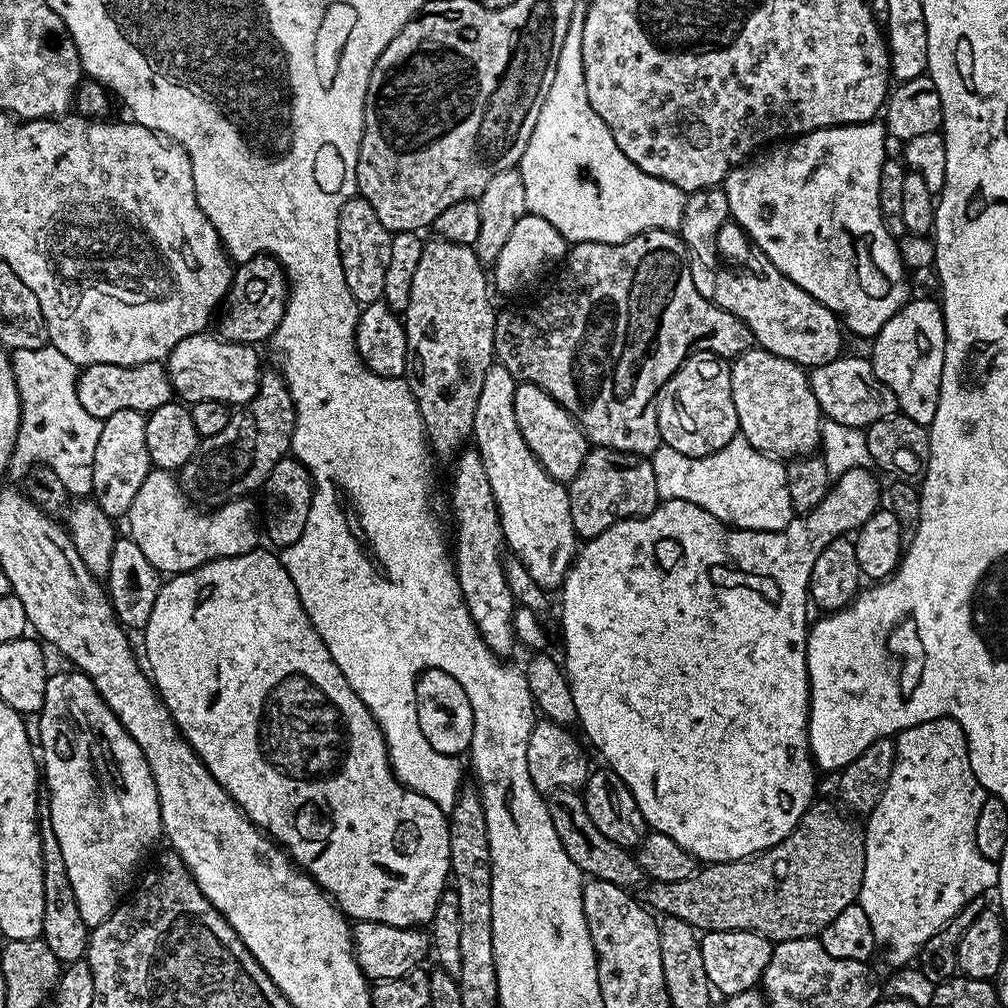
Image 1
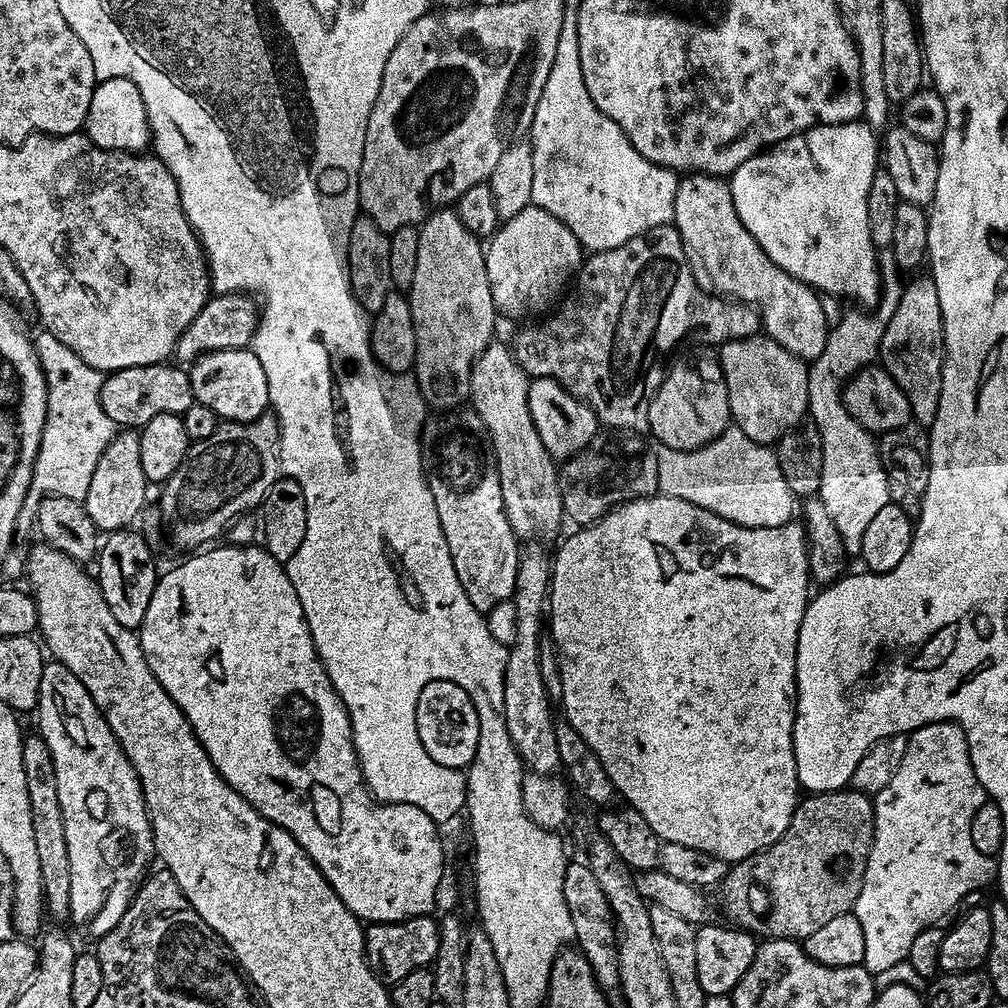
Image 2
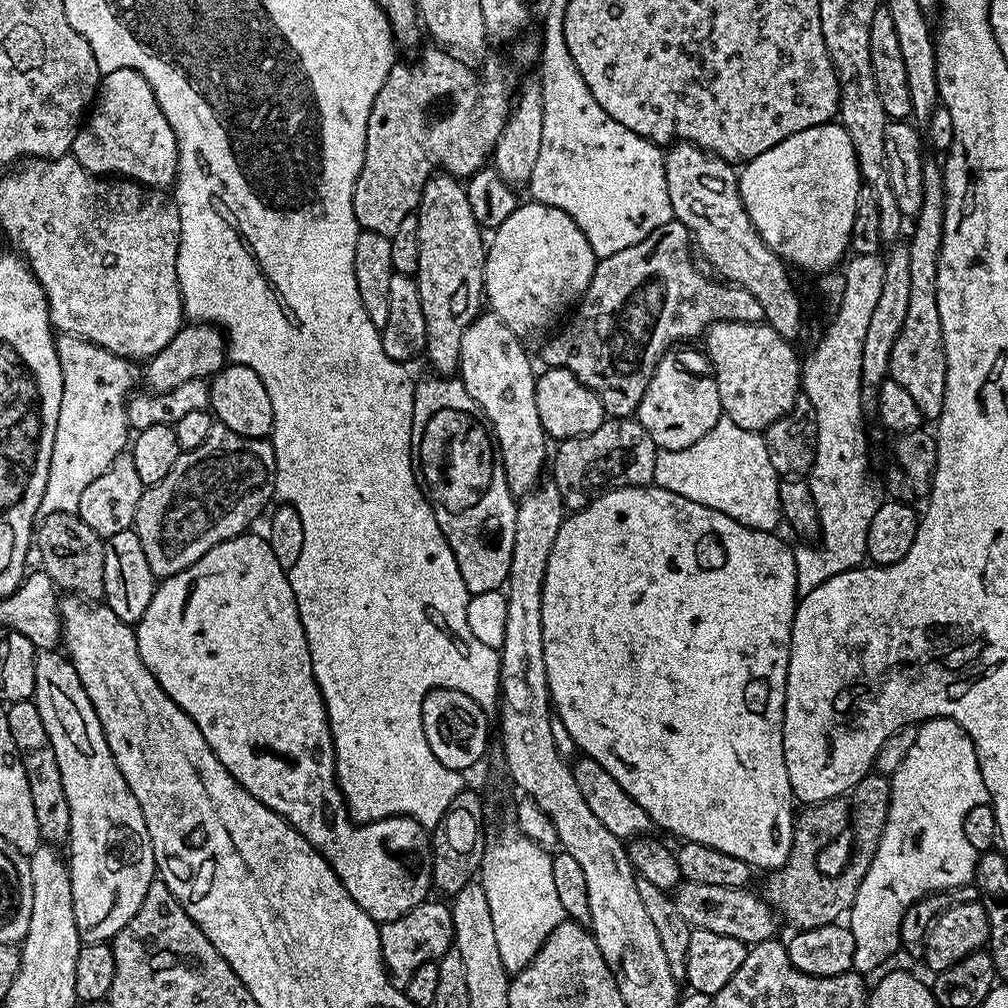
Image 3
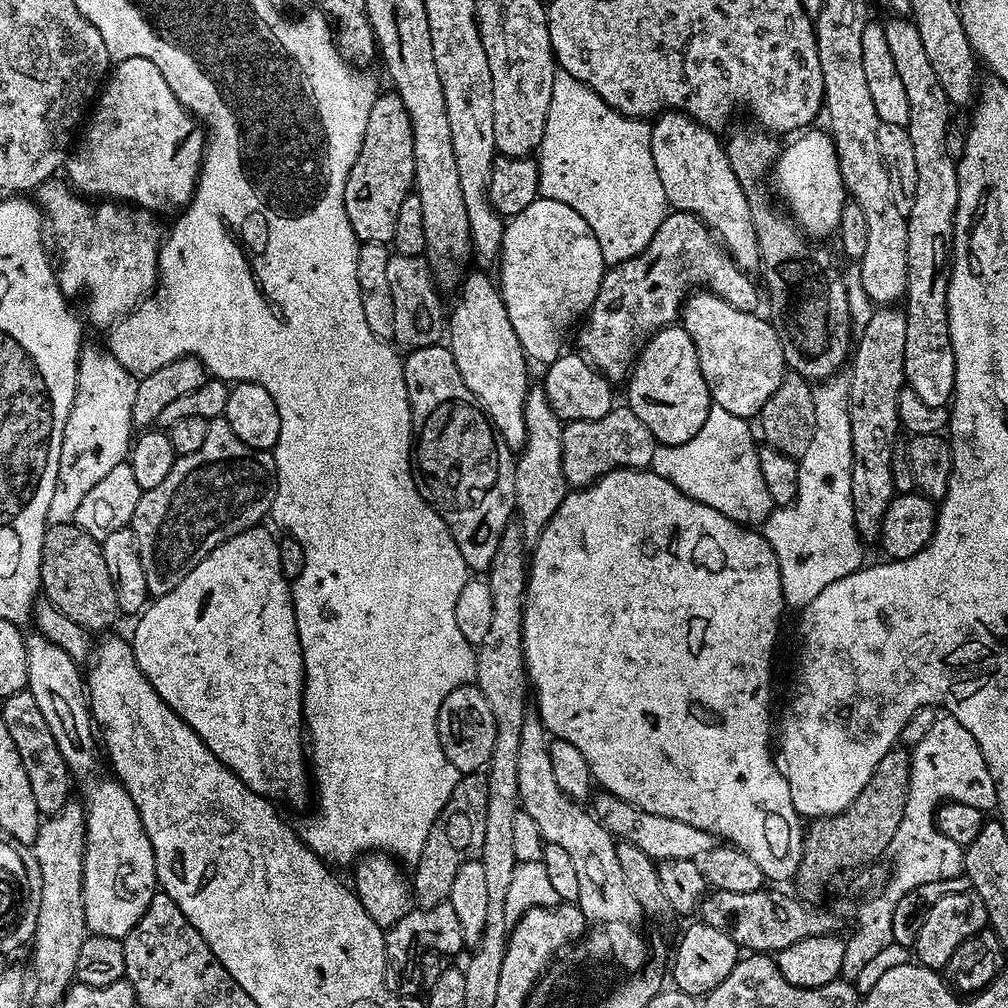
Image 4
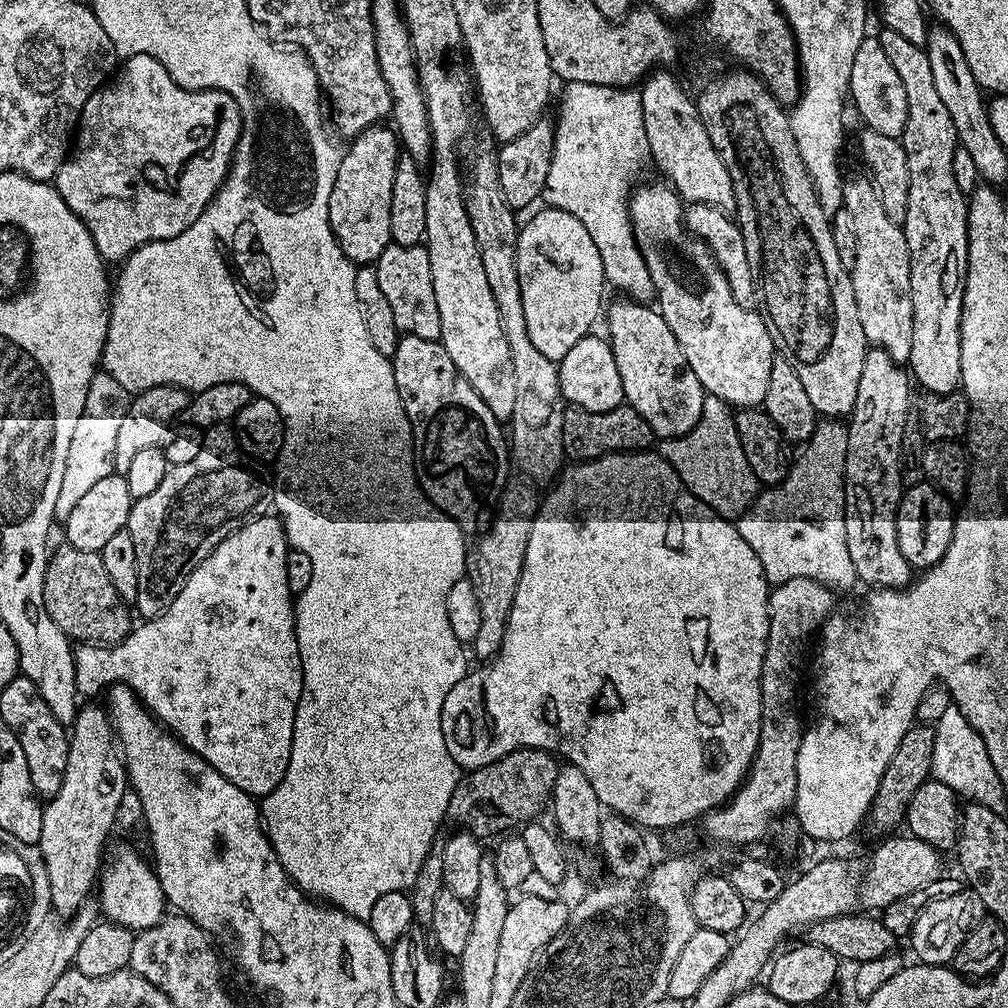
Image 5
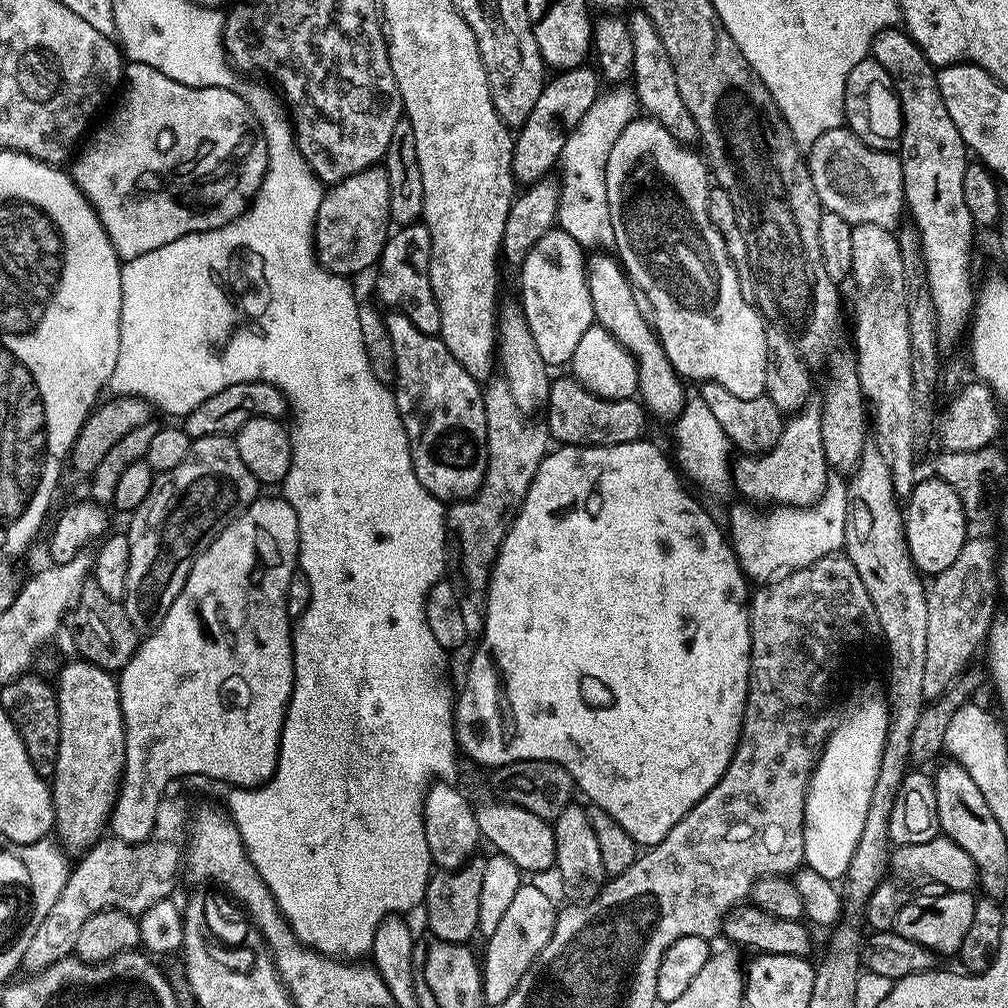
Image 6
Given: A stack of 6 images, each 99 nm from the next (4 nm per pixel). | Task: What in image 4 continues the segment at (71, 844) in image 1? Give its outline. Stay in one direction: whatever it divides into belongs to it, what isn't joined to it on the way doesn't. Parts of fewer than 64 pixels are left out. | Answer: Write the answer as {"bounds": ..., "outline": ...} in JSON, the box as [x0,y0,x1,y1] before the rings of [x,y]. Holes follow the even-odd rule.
{"bounds":[24,635,158,938],"outline":[[[29,635],[24,645],[28,675],[26,690],[42,709],[42,715],[50,726],[50,734],[54,734],[54,742],[58,742],[58,750],[62,750],[62,758],[66,758],[69,772],[77,777],[88,776],[96,768],[98,736],[94,731],[94,721],[88,707],[86,680],[82,675],[82,668],[80,672],[81,665],[72,660],[70,654],[62,650],[62,646],[54,646],[42,635]],[[115,778],[109,780],[88,780],[84,784],[84,865],[82,866],[82,906],[89,933],[93,936],[123,938],[146,914],[150,898],[158,891],[154,850],[150,838],[142,826],[142,818],[125,790]]]}

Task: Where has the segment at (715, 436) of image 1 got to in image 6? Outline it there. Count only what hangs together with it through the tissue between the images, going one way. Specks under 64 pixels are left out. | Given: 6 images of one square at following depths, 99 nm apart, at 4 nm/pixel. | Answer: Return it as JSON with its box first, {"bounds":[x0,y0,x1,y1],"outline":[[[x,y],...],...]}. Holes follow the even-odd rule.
{"bounds":[586,255,685,422],"outline":[[[589,255],[586,260],[592,319],[599,327],[604,328],[610,334],[614,334],[616,341],[636,359],[637,389],[640,403],[651,415],[653,412],[658,419],[668,420],[668,422],[675,421],[684,409],[685,381],[676,373],[674,366],[670,366],[670,358],[666,358],[666,350],[662,350],[662,342],[656,337],[655,327],[650,323],[649,317],[646,315],[627,275],[613,261],[612,265],[604,257],[607,255],[592,255]]]}

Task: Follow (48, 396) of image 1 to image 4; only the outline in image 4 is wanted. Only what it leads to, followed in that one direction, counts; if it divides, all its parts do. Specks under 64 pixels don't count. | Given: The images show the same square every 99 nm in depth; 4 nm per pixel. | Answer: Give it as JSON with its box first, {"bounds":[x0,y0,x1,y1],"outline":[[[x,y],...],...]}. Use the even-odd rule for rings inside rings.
{"bounds":[49,347,137,524],"outline":[[[81,347],[74,406],[66,422],[62,458],[58,462],[58,484],[54,486],[54,498],[50,498],[49,524],[73,523],[82,498],[86,498],[90,489],[98,486],[114,466],[127,461],[134,439],[132,411],[137,383],[137,377],[127,372],[107,347]]]}

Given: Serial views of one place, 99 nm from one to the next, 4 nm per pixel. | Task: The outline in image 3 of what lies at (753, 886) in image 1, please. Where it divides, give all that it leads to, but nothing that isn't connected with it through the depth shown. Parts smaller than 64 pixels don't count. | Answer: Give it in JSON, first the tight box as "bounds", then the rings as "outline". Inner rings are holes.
{"bounds":[762,774,891,930],"outline":[[[869,774],[862,777],[848,792],[823,800],[821,804],[809,804],[801,816],[799,813],[795,817],[790,854],[781,868],[767,873],[768,881],[762,889],[764,899],[779,913],[783,923],[785,920],[793,924],[796,930],[817,928],[837,923],[851,909],[858,894],[858,886],[862,886],[862,878],[866,878],[866,870],[870,870],[870,862],[878,850],[878,842],[886,826],[891,789],[887,775]]]}

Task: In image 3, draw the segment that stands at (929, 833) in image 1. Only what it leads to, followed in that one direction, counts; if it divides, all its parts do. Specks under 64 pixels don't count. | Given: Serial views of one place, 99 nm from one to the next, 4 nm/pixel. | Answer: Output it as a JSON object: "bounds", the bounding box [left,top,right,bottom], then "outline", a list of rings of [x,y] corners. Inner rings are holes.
{"bounds":[846,716,989,974],"outline":[[[946,716],[928,718],[919,725],[914,746],[910,749],[910,754],[906,754],[902,766],[891,773],[890,783],[892,789],[886,826],[878,842],[878,850],[870,862],[870,870],[866,870],[866,878],[862,878],[862,886],[858,886],[858,894],[846,916],[847,926],[854,934],[852,967],[861,974],[874,970],[874,966],[882,966],[886,958],[901,951],[902,918],[912,904],[923,901],[924,897],[931,896],[934,892],[948,892],[975,881],[978,854],[966,838],[964,823],[966,814],[970,814],[974,806],[989,803],[974,742],[968,737],[966,730],[958,726],[958,722]]]}

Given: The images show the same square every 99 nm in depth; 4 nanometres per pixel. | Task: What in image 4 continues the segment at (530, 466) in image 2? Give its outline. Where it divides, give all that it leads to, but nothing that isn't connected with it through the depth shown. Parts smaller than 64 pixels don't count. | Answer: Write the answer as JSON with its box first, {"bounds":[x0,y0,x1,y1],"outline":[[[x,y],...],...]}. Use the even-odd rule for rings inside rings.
{"bounds":[446,272,530,450],"outline":[[[472,272],[463,277],[458,285],[460,293],[456,296],[456,309],[451,309],[446,320],[446,344],[454,354],[454,362],[458,362],[458,374],[462,374],[462,382],[470,386],[474,398],[482,406],[482,410],[492,420],[496,431],[506,446],[513,450],[523,448],[526,442],[526,418],[524,403],[530,387],[528,367],[530,361],[524,355],[522,342],[518,342],[518,334],[514,334],[514,326],[510,326],[510,314],[506,314],[504,300],[500,296],[499,287],[484,272]]]}

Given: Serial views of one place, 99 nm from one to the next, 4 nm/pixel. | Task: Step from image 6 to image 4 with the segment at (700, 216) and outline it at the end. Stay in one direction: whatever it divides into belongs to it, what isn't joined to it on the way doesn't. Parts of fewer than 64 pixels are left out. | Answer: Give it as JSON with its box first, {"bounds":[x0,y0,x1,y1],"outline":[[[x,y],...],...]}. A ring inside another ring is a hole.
{"bounds":[682,290,786,418],"outline":[[[696,290],[685,299],[682,309],[682,326],[690,334],[694,346],[698,350],[698,362],[702,366],[702,378],[706,378],[708,393],[715,404],[722,410],[730,410],[730,414],[745,418],[759,417],[762,406],[770,402],[770,396],[782,382],[786,371],[782,342],[778,342],[778,334],[763,315],[755,312],[734,310],[730,302],[718,298],[712,292]]]}

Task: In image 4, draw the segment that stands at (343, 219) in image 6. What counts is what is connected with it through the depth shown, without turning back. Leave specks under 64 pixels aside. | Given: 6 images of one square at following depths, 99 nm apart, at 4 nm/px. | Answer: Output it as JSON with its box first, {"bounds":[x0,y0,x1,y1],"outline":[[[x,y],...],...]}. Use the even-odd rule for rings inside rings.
{"bounds":[344,91,414,244],"outline":[[[395,91],[377,95],[374,106],[370,106],[370,122],[366,122],[366,138],[362,138],[362,150],[358,150],[358,158],[350,170],[350,178],[346,178],[346,194],[344,205],[346,206],[346,218],[350,218],[350,226],[354,230],[357,240],[365,244],[388,244],[394,238],[394,225],[398,222],[398,206],[402,206],[407,196],[413,191],[414,181],[414,146],[412,145],[412,123],[406,114],[406,106],[402,106],[402,98],[398,98]]]}

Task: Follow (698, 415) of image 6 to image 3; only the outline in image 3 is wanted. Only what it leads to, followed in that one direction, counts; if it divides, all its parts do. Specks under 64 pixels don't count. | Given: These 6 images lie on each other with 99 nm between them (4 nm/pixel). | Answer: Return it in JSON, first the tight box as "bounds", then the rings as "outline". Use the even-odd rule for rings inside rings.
{"bounds":[652,418,782,532],"outline":[[[727,418],[720,419],[714,430],[698,438],[694,446],[673,452],[657,451],[652,475],[652,484],[655,487],[668,488],[682,498],[690,498],[690,502],[702,502],[702,506],[710,506],[710,510],[718,510],[734,518],[734,522],[742,526],[763,532],[776,532],[781,527],[782,517],[778,498],[780,482],[781,477],[776,475],[774,465],[770,462],[770,454],[766,454],[763,435],[759,432],[742,430],[738,422],[730,422]]]}

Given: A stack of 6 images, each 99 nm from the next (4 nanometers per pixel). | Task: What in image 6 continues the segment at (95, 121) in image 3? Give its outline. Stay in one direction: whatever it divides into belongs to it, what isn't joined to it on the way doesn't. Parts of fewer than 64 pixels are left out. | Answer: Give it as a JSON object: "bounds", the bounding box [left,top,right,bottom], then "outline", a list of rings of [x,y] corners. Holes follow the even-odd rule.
{"bounds":[70,63,268,262],"outline":[[[129,63],[124,69],[123,88],[124,93],[121,94],[116,109],[100,125],[98,125],[99,123],[95,125],[96,133],[94,133],[94,128],[91,135],[87,137],[88,145],[86,145],[86,140],[83,147],[79,149],[78,155],[71,161],[70,175],[72,183],[78,186],[78,190],[82,190],[82,194],[98,214],[121,261],[127,262],[142,254],[150,254],[150,250],[158,250],[158,246],[166,246],[166,242],[174,242],[186,234],[209,232],[215,228],[226,226],[234,218],[238,218],[251,204],[253,196],[260,188],[260,183],[264,181],[264,171],[268,168],[268,147],[264,141],[264,135],[260,132],[260,123],[254,118],[254,114],[239,91],[230,88],[182,86],[182,82],[174,82],[174,78],[166,78],[166,74],[154,70],[154,66],[134,63]]]}

